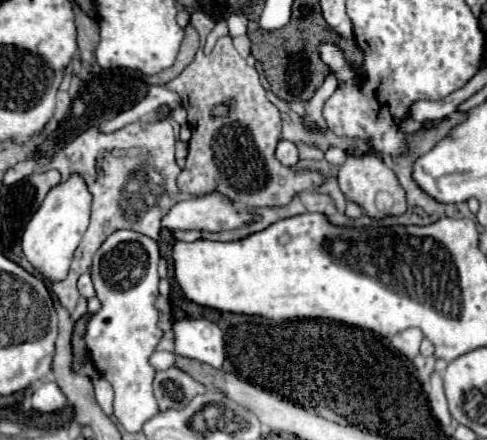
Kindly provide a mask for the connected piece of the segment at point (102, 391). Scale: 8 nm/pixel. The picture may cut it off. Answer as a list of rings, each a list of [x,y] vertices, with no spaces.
[[[94,378],[94,392],[96,392],[96,398],[102,400],[100,402],[100,408],[112,416],[112,398],[114,398],[114,392],[112,392],[112,386],[104,380],[104,378]]]

